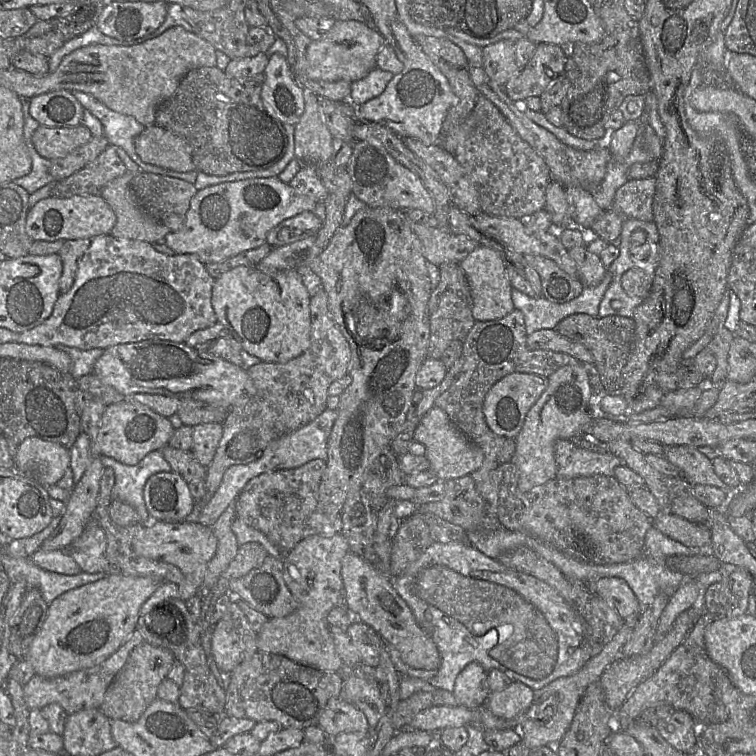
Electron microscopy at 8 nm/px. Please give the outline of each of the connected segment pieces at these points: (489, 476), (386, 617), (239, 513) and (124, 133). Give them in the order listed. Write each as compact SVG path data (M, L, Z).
M518 309L498 320L476 321L463 341L464 365L458 378L436 398L434 403L434 406L444 410L461 433L484 453L481 467L470 475L489 516L497 516L498 513L500 483L498 455L507 438L495 434L486 423L483 413L486 394L496 382L510 373L533 373L549 377L563 366L580 364L576 358L564 352L529 349L527 336L524 315Z
M351 551L342 559L341 577L345 588L344 604L354 618L374 628L387 644L400 652L403 662L408 666L438 670L441 657L436 644L418 624L410 607L394 588L392 580Z
M313 459L293 469L262 473L251 479L236 498L236 518L262 532L283 552L313 536L333 536L343 528L341 513L324 513L318 505L318 490L327 461Z
M71 91L82 106L90 111L102 124L109 143L126 151L143 172L178 178L194 184L198 171L176 172L143 162L136 153L134 140L145 129L135 118L111 110L98 99L81 91Z

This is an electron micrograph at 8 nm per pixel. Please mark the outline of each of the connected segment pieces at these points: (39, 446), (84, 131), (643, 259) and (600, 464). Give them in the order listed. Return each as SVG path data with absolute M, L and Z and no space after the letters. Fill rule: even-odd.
M27 437L18 446L14 468L44 486L56 484L70 464L70 449L39 437Z
M40 125L32 135L32 143L43 158L63 158L75 149L85 145L92 138L88 127L47 127Z
M633 218L624 220L620 240L620 254L618 258L607 268L607 272L612 275L612 281L600 302L600 317L620 315L633 318L634 309L642 304L645 298L628 296L621 284L622 275L634 266L637 266L653 279L655 270L659 263L659 233L654 221L645 222ZM614 299L618 299L623 302L621 309L615 310L611 307L611 301Z
M557 440L554 455L557 465L555 478L614 476L615 468L623 465L617 456L608 452L602 445L597 449L586 449L572 440Z

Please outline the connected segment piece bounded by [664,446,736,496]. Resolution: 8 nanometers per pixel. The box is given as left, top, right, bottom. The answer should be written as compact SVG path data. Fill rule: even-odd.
M693 446L667 447L665 458L676 466L682 477L691 485L709 485L729 493L731 496L736 490L732 490L716 475L712 462Z

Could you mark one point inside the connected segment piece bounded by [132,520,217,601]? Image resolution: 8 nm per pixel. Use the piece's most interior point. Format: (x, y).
(190, 546)

